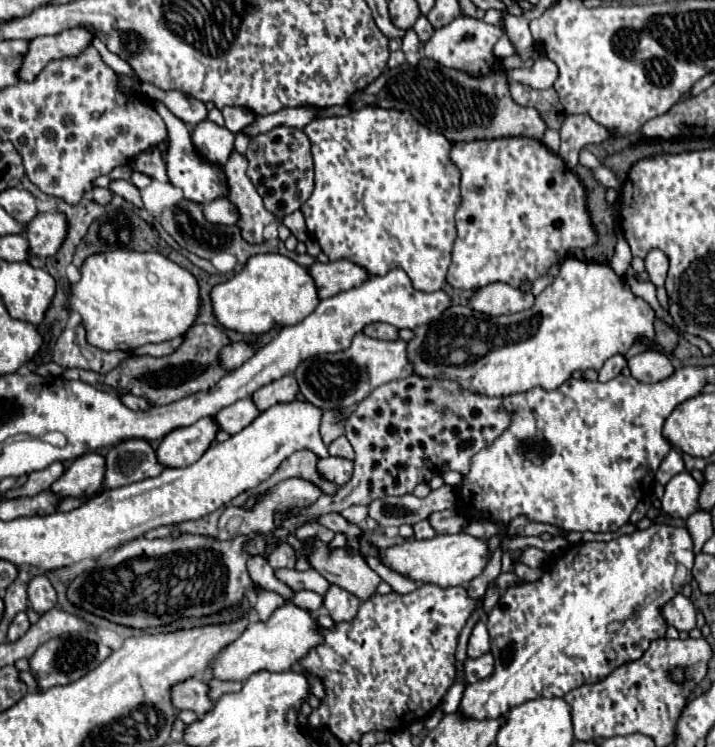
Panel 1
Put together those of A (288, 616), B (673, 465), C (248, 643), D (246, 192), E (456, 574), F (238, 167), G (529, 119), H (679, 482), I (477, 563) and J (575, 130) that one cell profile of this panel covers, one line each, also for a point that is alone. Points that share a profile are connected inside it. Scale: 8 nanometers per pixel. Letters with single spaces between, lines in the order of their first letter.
A C
B
D F
E I
G
H
J

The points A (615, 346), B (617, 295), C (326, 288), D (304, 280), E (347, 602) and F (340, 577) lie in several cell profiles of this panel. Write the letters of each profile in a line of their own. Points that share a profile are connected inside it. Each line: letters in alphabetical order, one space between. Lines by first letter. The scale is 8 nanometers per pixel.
A B
C
D
E
F

